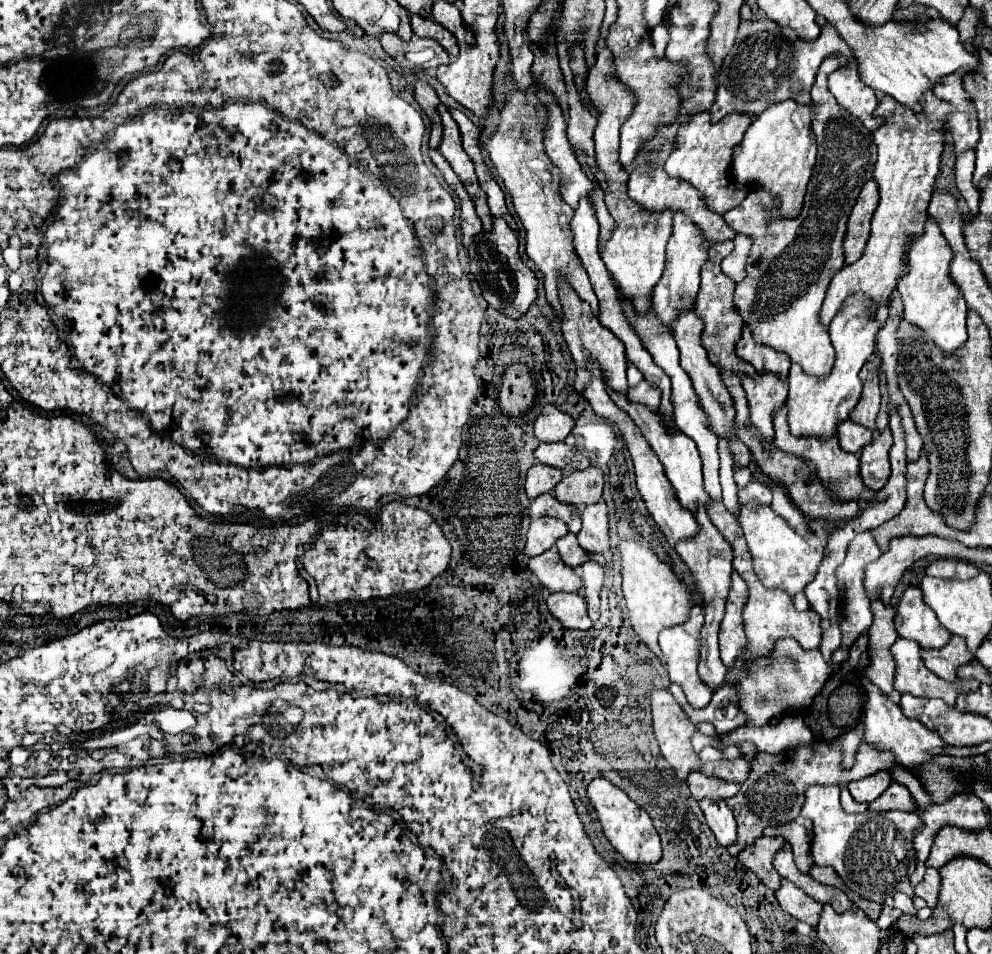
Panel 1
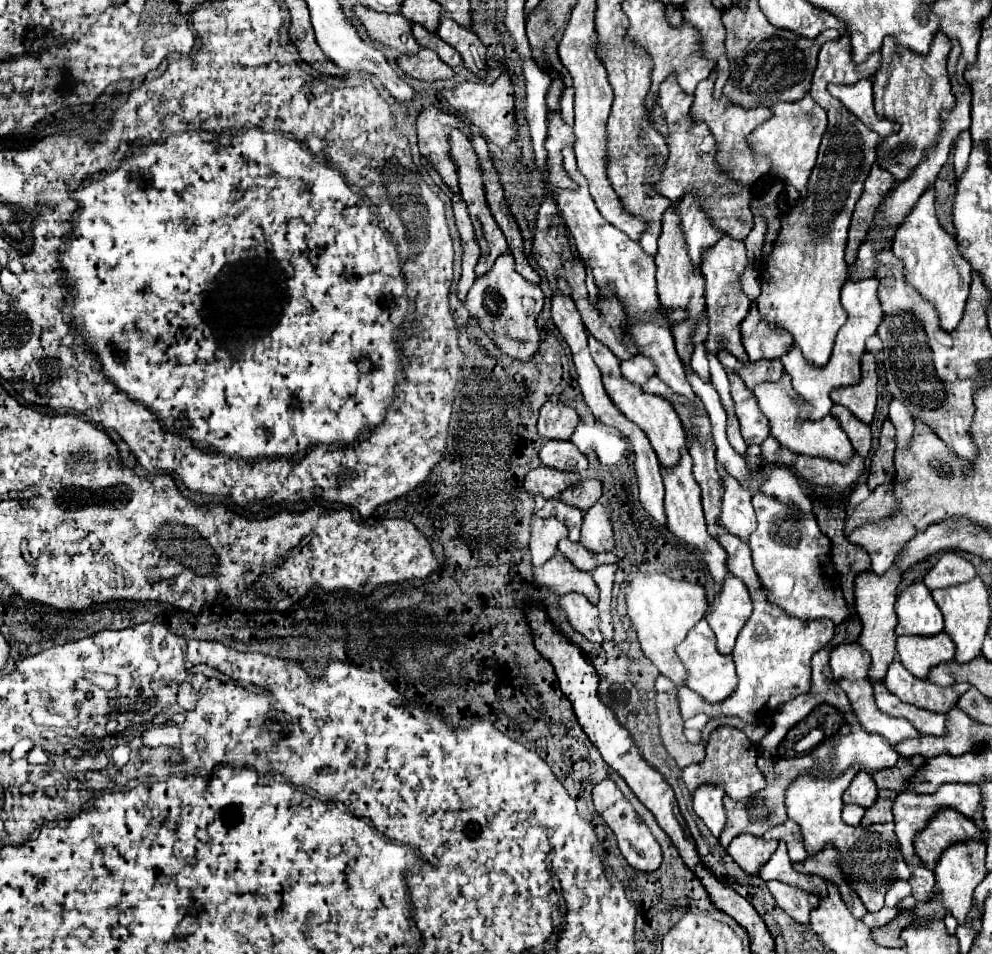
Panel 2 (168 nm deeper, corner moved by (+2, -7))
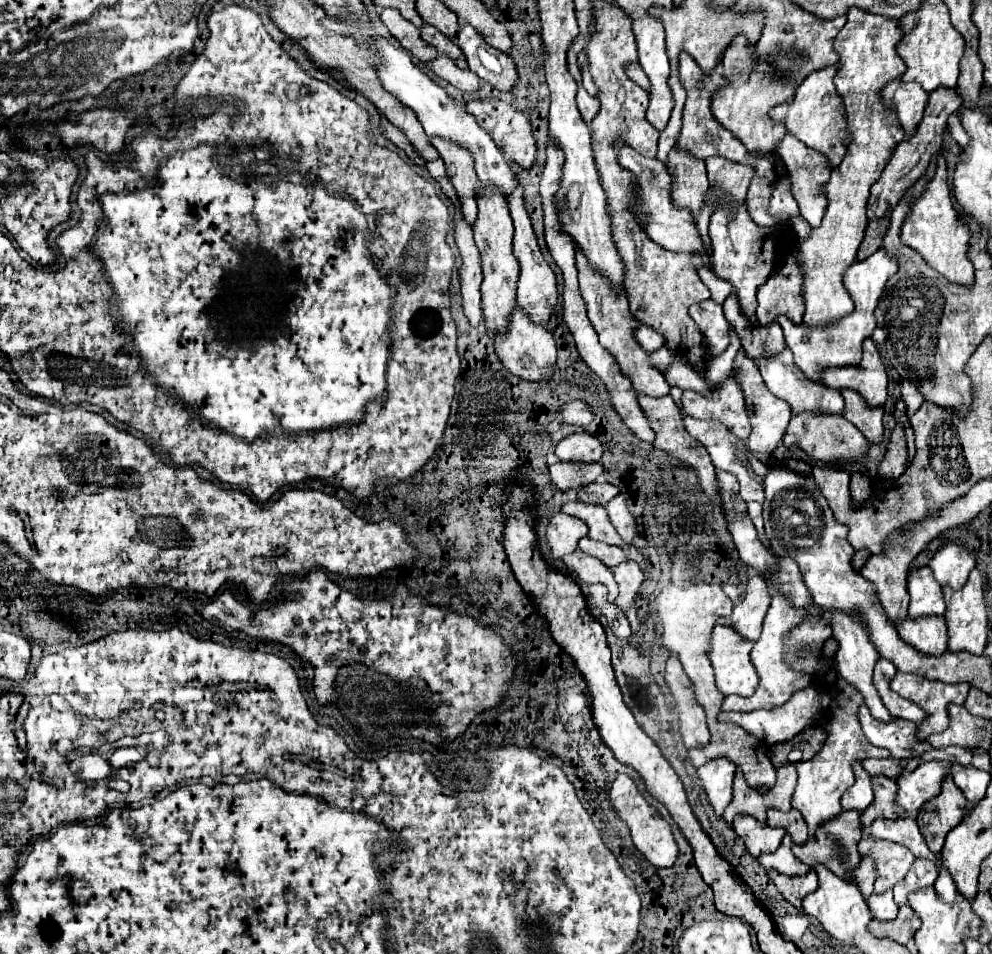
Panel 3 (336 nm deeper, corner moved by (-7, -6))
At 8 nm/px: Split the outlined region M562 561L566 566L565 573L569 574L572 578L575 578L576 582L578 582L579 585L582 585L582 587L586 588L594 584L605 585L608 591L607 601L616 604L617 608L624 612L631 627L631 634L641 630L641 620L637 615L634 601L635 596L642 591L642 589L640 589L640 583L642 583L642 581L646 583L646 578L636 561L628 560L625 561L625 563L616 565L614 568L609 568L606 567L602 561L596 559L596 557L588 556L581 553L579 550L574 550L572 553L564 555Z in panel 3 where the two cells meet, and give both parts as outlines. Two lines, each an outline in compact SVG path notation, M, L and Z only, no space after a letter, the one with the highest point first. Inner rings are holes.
M574 550L562 557L565 573L575 578L576 582L586 588L594 584L602 584L607 587L607 601L614 604L618 596L619 588L611 568L606 567L602 561L596 557L588 556L579 550Z
M634 560L625 561L625 563L620 563L620 565L611 568L619 588L618 596L616 596L614 604L628 618L631 634L641 630L641 620L637 615L637 609L634 603L635 596L642 591L640 589L640 583L642 581L646 583L645 575L640 568Z

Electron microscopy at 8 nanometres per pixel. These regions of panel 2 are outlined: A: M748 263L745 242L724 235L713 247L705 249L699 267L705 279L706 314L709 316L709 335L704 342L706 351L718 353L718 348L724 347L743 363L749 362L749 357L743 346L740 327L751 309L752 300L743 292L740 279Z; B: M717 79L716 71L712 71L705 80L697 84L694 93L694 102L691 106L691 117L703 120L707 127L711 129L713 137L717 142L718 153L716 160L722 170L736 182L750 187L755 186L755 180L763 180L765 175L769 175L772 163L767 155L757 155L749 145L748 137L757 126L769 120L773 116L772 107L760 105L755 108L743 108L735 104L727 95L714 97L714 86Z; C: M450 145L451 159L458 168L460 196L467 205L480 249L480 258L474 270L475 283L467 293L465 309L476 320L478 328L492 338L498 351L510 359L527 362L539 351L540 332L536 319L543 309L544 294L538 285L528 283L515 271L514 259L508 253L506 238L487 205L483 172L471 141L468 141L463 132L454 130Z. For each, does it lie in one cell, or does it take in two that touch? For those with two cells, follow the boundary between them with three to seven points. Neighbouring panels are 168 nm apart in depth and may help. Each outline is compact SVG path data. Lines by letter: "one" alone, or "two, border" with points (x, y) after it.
A: one
B: one
C: two, border (507, 253), (503, 253), (488, 271), (476, 277)

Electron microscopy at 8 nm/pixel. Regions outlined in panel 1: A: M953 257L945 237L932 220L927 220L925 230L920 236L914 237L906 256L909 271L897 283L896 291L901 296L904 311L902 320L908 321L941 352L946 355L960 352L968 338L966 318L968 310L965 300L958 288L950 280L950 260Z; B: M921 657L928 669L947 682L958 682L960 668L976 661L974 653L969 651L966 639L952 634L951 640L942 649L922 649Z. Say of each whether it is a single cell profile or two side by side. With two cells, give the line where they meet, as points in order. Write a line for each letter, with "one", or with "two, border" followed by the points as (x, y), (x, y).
A: one
B: one

